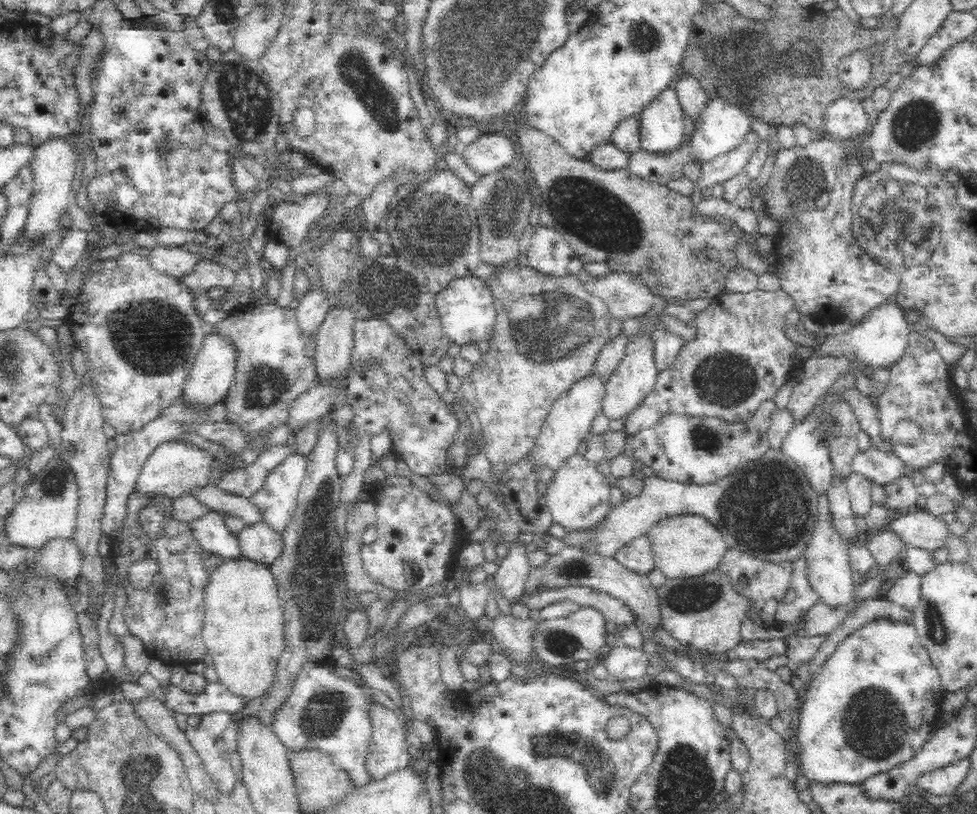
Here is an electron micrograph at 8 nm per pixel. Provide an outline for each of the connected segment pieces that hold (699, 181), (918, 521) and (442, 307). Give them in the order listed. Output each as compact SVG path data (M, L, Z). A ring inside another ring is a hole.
M751 130L735 150L712 157L710 160L700 161L698 168L700 174L696 180L692 180L692 192L707 194L714 184L722 184L740 172L742 166L748 162L750 154L756 149L758 138L759 136Z
M914 508L898 518L888 519L883 529L906 545L933 552L943 546L945 535L950 532L947 525L941 518Z
M473 274L454 279L446 288L436 292L435 305L444 335L450 342L462 346L474 344L477 341L488 341L492 335L492 326L496 316L494 297L488 290L488 285Z

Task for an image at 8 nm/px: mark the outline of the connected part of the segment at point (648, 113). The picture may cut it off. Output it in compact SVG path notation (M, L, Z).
M670 87L641 114L641 150L654 156L672 156L684 142L684 111L677 92Z

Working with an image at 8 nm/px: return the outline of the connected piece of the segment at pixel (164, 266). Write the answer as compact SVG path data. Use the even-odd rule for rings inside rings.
M164 245L152 249L148 257L156 270L179 280L191 275L202 260L197 253L183 250L180 247L165 247Z

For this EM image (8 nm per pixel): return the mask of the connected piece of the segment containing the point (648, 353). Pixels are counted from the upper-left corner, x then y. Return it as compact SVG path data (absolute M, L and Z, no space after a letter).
M648 312L636 316L638 323L637 334L628 338L624 350L624 357L619 361L616 374L605 384L605 398L603 399L604 411L610 419L618 419L621 416L628 416L629 413L647 396L648 392L654 389L657 375L656 367L656 345L654 345L654 328L656 321Z

